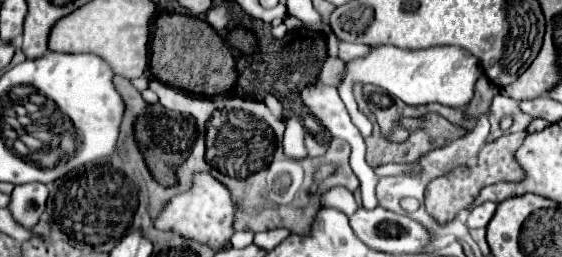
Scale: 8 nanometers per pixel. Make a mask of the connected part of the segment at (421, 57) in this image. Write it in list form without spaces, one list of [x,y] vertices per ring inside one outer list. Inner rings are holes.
[[[377,44],[371,46],[369,54],[357,60],[349,60],[346,66],[347,75],[338,88],[344,104],[349,94],[347,88],[352,90],[355,84],[373,84],[397,96],[409,106],[423,106],[437,102],[443,106],[457,108],[471,102],[473,86],[483,72],[479,60],[459,46],[431,46],[421,50],[407,50],[391,44]]]

